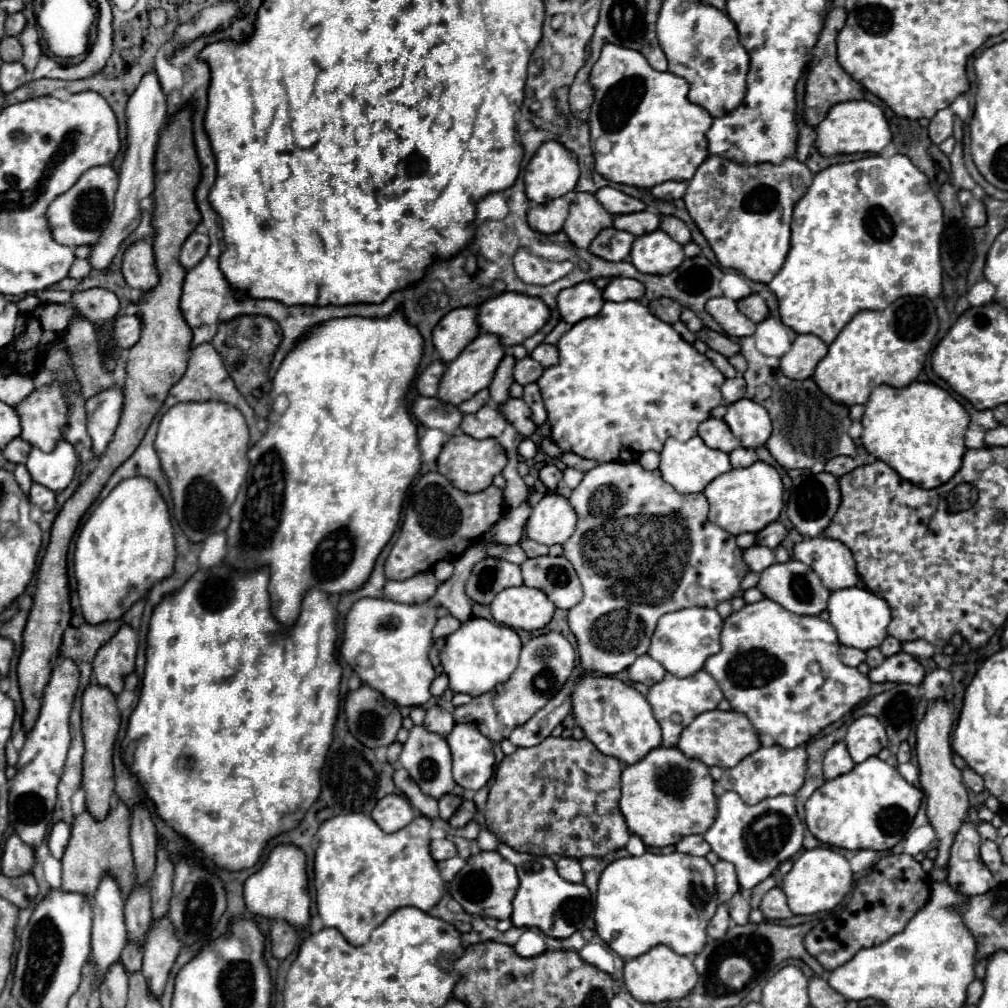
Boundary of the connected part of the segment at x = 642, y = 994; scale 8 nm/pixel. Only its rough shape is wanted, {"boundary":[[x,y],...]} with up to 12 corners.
{"boundary":[[659,944],[625,962],[625,986],[645,1004],[681,1000],[699,974]]}

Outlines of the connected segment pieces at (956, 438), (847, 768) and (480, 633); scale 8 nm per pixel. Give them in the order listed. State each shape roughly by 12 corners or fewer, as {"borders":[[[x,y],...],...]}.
{"borders":[[[927,382],[877,386],[861,442],[937,488],[961,468],[967,410]],[[837,742],[825,754],[825,778],[833,780],[851,772],[847,746]],[[469,618],[439,652],[449,688],[493,690],[517,668],[521,638]]]}

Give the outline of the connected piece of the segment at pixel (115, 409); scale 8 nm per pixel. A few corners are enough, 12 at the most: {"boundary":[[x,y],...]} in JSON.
{"boundary":[[111,386],[87,400],[87,430],[99,458],[123,410]]}

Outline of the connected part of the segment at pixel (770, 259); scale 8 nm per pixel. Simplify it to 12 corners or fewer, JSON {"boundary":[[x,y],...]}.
{"boundary":[[709,156],[683,200],[721,266],[769,284],[813,172]]}

